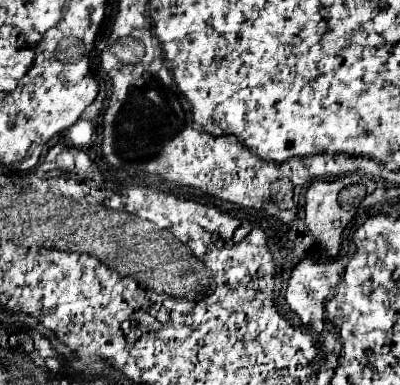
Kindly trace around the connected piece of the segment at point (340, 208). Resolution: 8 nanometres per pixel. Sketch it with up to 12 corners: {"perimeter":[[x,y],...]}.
{"perimeter":[[365,177],[315,181],[305,195],[305,223],[329,257],[355,207]]}

